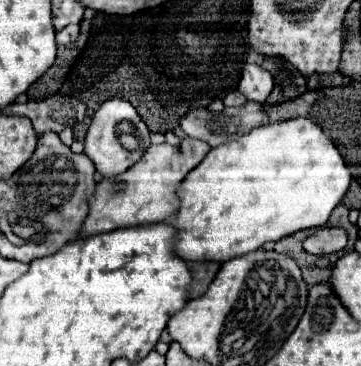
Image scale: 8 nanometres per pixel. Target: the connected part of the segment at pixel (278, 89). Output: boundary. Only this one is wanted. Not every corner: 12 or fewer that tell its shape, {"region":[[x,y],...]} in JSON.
{"region":[[265,56],[275,76],[271,104],[307,90],[305,76],[281,56]]}

